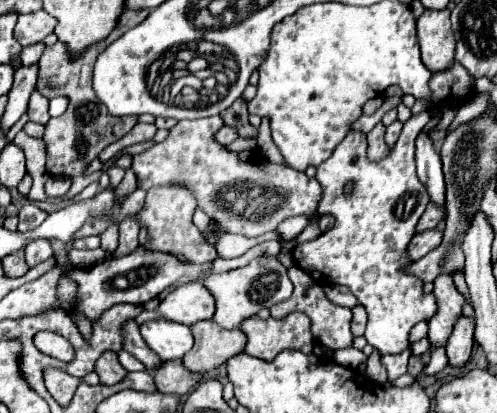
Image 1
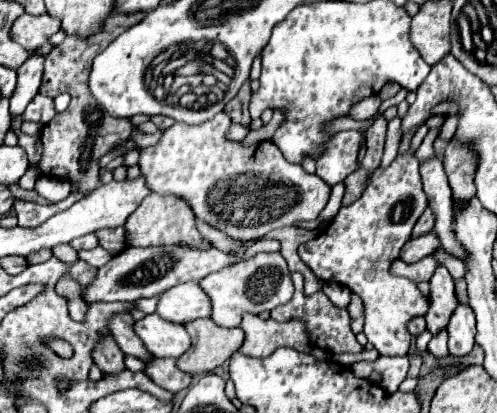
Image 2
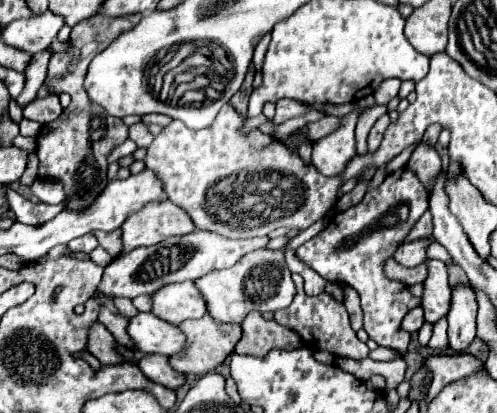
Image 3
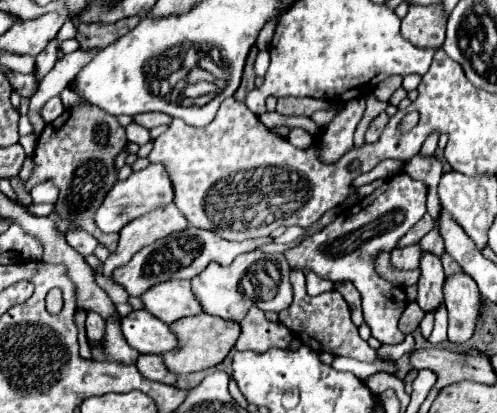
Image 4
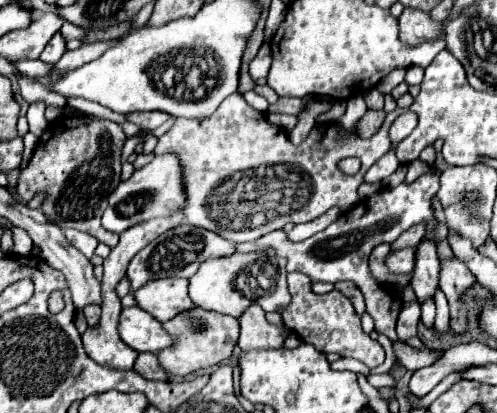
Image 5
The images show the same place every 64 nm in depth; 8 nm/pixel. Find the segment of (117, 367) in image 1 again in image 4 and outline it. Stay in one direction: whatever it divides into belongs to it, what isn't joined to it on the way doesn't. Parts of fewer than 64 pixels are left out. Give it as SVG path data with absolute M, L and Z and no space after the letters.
M88 310L86 334L88 334L88 342L98 342L104 336L104 318L98 312Z

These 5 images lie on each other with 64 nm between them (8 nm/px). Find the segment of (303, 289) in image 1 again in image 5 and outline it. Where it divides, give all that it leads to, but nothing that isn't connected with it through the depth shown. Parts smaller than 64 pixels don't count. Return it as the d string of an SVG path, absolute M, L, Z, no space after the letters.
M300 272L288 273L287 283L289 292L292 294L292 300L282 310L282 320L304 342L312 344L316 350L320 350L324 354L330 354L336 350L352 350L352 352L336 352L336 354L346 356L346 358L352 358L352 354L356 350L356 360L360 360L368 368L376 368L384 362L384 348L380 346L380 342L372 340L370 334L366 334L362 330L360 316L356 316L352 302L342 292L332 290L328 294L314 294L312 282L308 280L308 276Z

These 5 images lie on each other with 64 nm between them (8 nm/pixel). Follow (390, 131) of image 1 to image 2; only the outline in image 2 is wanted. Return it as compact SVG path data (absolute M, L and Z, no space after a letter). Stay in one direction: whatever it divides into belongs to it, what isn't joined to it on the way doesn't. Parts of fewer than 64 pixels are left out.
M396 116L388 123L384 153L380 164L380 167L383 169L388 167L397 155L398 146L402 135L400 128L401 118L399 116Z

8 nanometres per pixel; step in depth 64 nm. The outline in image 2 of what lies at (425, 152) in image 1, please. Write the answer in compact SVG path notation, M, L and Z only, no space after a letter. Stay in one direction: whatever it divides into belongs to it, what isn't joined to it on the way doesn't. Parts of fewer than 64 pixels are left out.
M438 158L424 162L420 166L420 176L422 176L424 192L428 196L428 206L436 216L434 232L438 234L442 248L466 264L468 252L464 244L460 244L460 240L456 238L454 214L452 214L452 190L448 186L448 178L442 168L442 162Z

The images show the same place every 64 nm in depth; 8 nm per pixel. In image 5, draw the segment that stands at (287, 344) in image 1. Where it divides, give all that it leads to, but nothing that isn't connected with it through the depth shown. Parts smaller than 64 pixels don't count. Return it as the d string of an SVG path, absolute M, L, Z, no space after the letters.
M250 304L240 320L240 338L238 346L242 350L270 350L270 348L282 348L286 330L272 326L264 318L264 310L256 304Z

